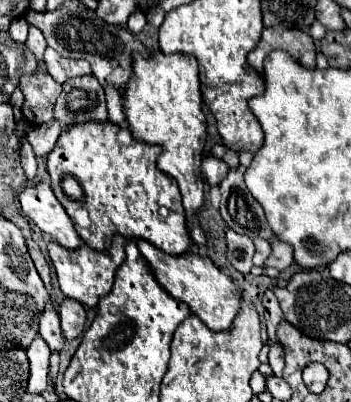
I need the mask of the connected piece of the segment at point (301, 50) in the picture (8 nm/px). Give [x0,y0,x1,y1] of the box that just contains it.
[247,29,317,73]

